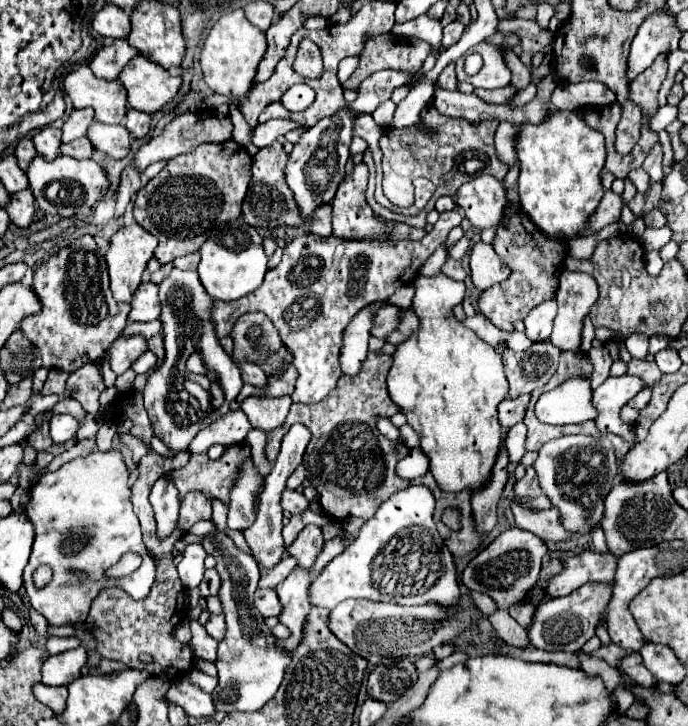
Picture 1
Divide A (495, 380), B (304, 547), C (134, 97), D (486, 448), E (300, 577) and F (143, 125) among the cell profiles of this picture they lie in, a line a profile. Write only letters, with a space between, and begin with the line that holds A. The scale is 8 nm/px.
A D
B
C
E
F

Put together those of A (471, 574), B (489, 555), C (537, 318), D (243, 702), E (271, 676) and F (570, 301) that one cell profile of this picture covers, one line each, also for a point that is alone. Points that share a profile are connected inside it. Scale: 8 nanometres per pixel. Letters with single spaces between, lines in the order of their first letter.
A B
C
D E
F

